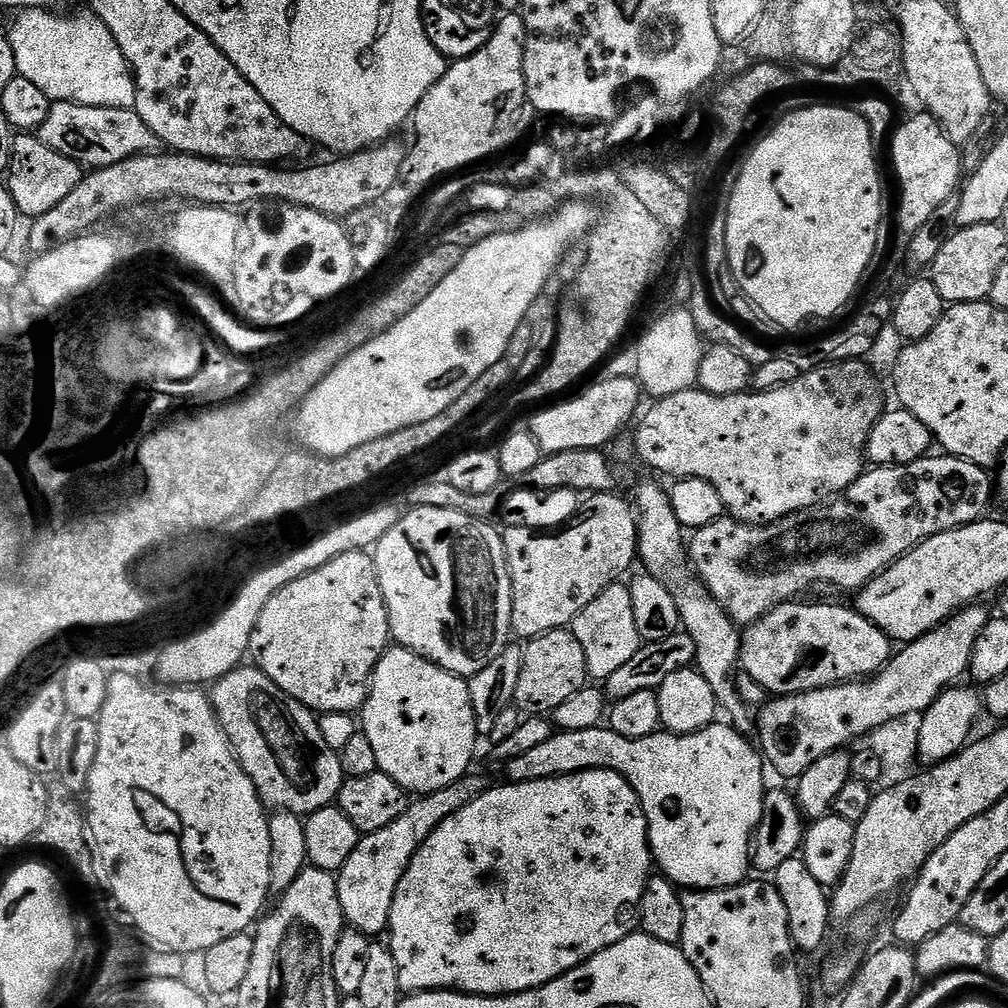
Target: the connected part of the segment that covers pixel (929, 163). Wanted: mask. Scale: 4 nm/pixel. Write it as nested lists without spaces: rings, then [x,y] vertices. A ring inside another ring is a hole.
[[[923,110],[917,112],[917,116],[910,117],[901,128],[899,125],[890,136],[892,168],[900,183],[900,228],[904,234],[916,232],[946,198],[957,195],[962,184],[960,148],[933,116]]]

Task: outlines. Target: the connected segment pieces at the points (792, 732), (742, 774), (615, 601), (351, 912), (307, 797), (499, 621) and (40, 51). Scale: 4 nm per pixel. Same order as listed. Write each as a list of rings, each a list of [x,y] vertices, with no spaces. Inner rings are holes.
[[[974,603],[961,608],[922,638],[903,645],[875,676],[769,699],[754,720],[755,735],[760,735],[758,748],[767,767],[780,776],[799,778],[818,758],[847,749],[851,740],[867,737],[902,714],[925,712],[944,689],[967,673],[974,642],[989,622],[980,607]]]
[[[713,722],[697,732],[669,732],[661,730],[646,738],[622,738],[607,726],[590,730],[553,731],[546,742],[531,748],[519,758],[503,761],[503,779],[510,784],[534,782],[569,772],[583,772],[585,768],[608,768],[622,774],[634,786],[634,794],[642,802],[648,823],[648,844],[652,847],[655,867],[664,879],[680,890],[705,892],[715,888],[729,888],[744,883],[750,872],[750,849],[756,828],[762,818],[764,805],[764,772],[766,764],[757,745],[748,741],[745,733],[731,723]]]
[[[627,583],[611,584],[586,610],[576,615],[570,625],[570,631],[576,635],[582,645],[582,654],[586,654],[586,670],[589,677],[596,682],[606,682],[614,670],[619,670],[642,646],[638,630],[634,623],[634,610],[630,603],[630,590]]]
[[[463,776],[458,782],[446,786],[429,796],[413,799],[390,826],[382,826],[382,830],[361,835],[358,846],[354,846],[354,854],[346,858],[336,876],[338,902],[342,906],[347,927],[363,932],[369,938],[375,938],[387,929],[390,918],[390,906],[394,902],[394,894],[398,890],[398,882],[402,882],[402,874],[410,866],[414,854],[434,834],[434,830],[446,818],[450,818],[458,810],[470,806],[478,797],[493,787],[494,780],[488,776]]]
[[[241,666],[227,672],[211,685],[210,699],[216,718],[232,744],[237,762],[242,770],[246,770],[265,806],[277,812],[293,812],[295,816],[307,818],[311,812],[335,805],[336,795],[342,790],[346,777],[339,752],[330,750],[322,738],[317,713],[289,698],[265,672],[255,666]]]
[[[412,506],[409,512],[405,511],[400,521],[385,534],[374,547],[376,562],[376,577],[382,590],[382,598],[386,602],[388,611],[388,631],[391,639],[401,648],[409,648],[414,654],[434,662],[439,668],[445,668],[456,676],[471,678],[486,670],[504,648],[509,647],[512,636],[512,583],[508,573],[508,563],[504,557],[504,537],[499,531],[492,529],[493,525],[487,520],[466,518],[466,514],[458,514],[458,510],[442,510],[441,508],[425,508]]]
[[[46,8],[23,9],[12,24],[12,32],[7,33],[8,41],[14,46],[17,73],[22,78],[30,78],[30,82],[34,82],[34,86],[38,86],[38,90],[53,102],[65,100],[82,106],[135,109],[136,82],[128,60],[108,27],[91,11],[83,11],[77,16],[59,16],[59,11]]]

